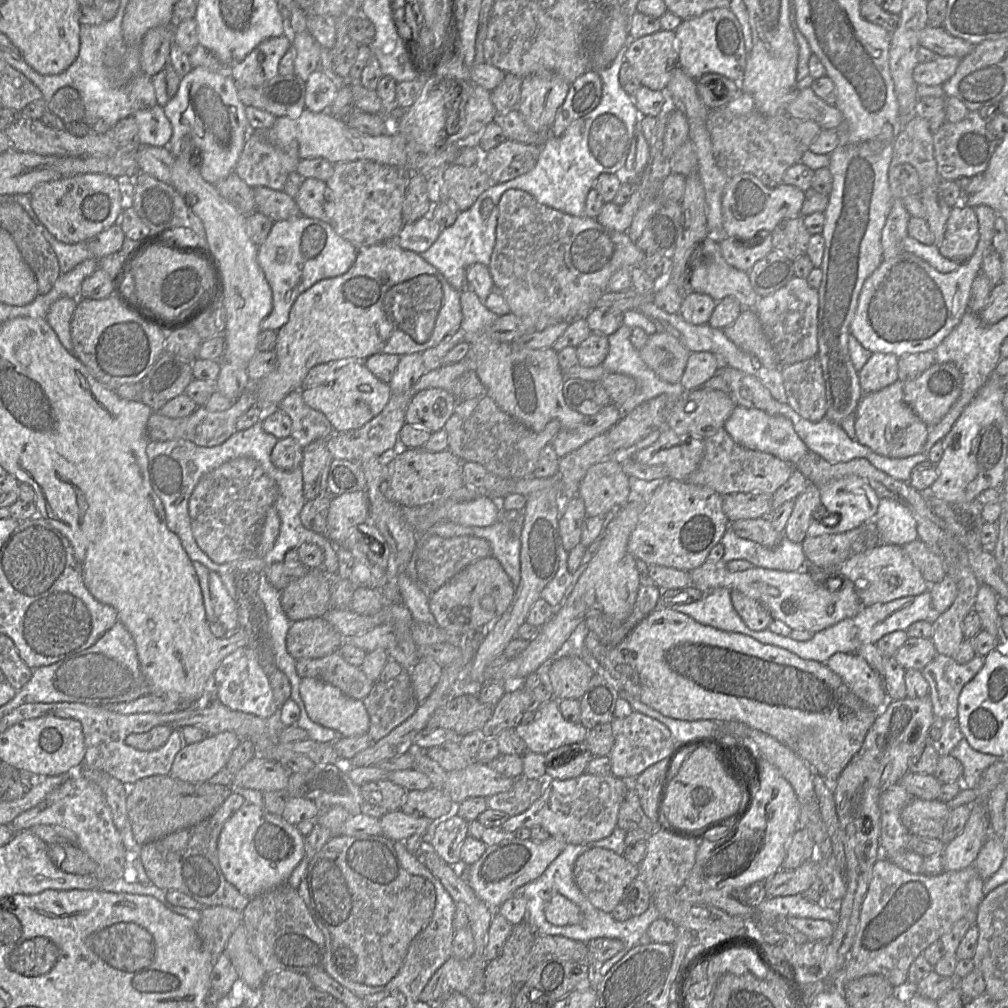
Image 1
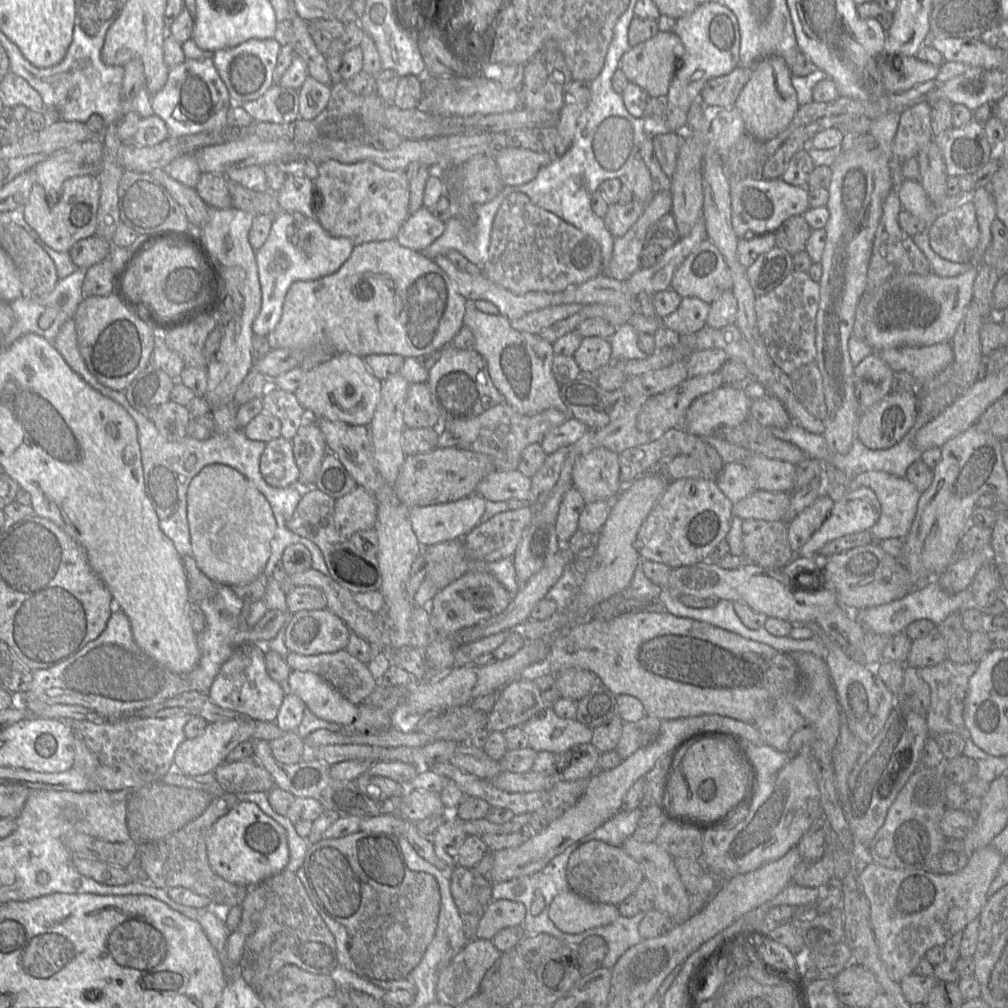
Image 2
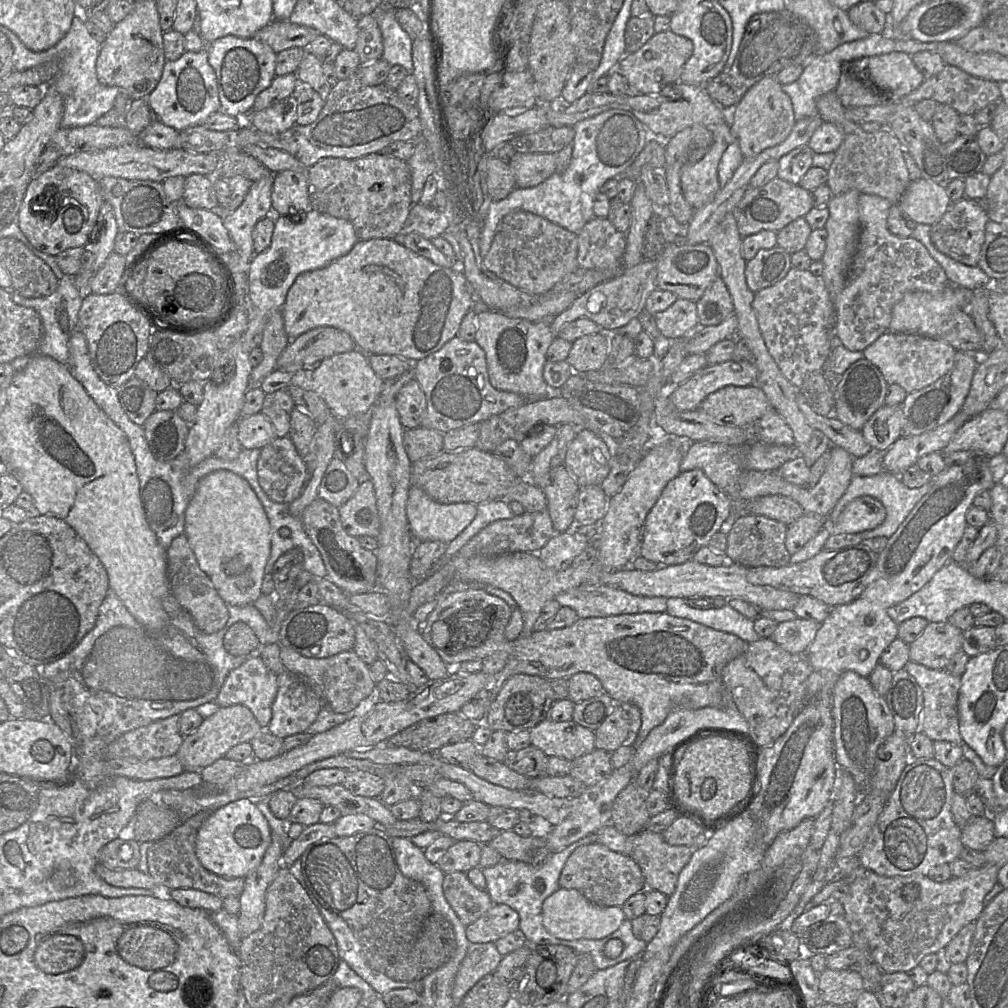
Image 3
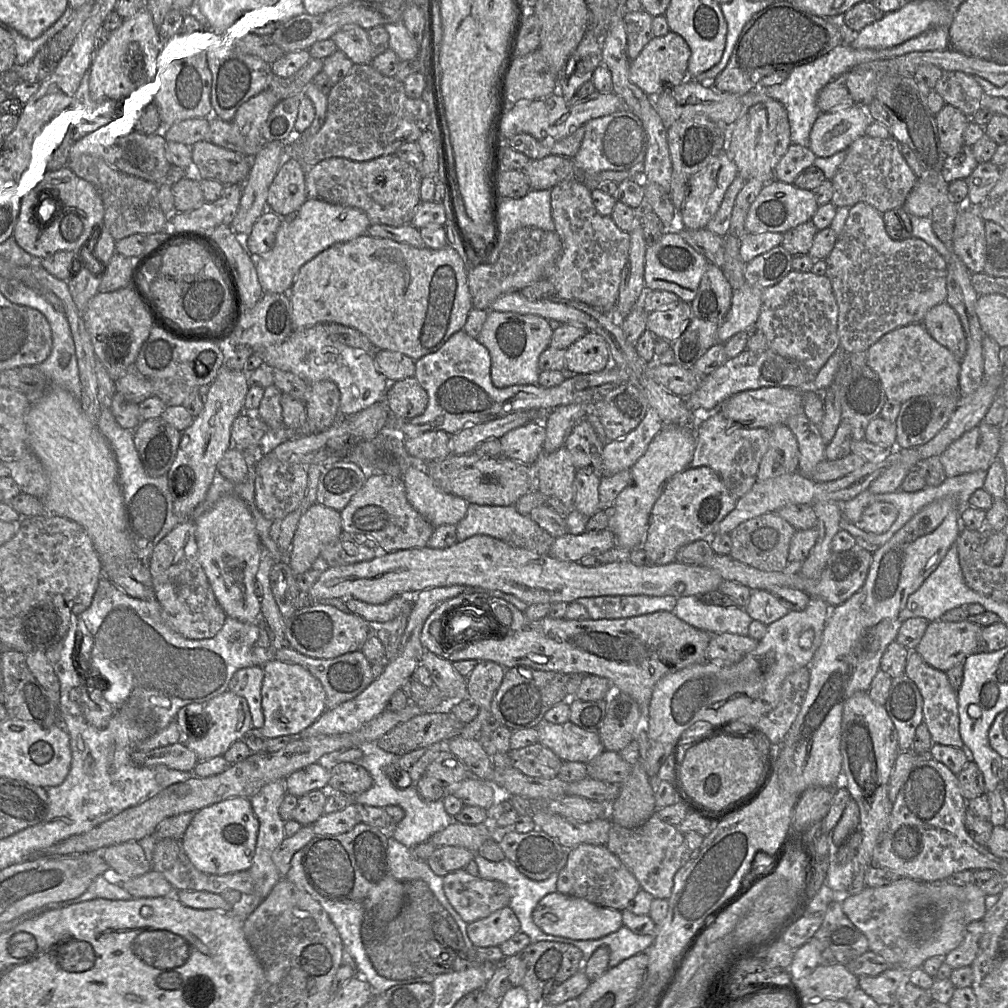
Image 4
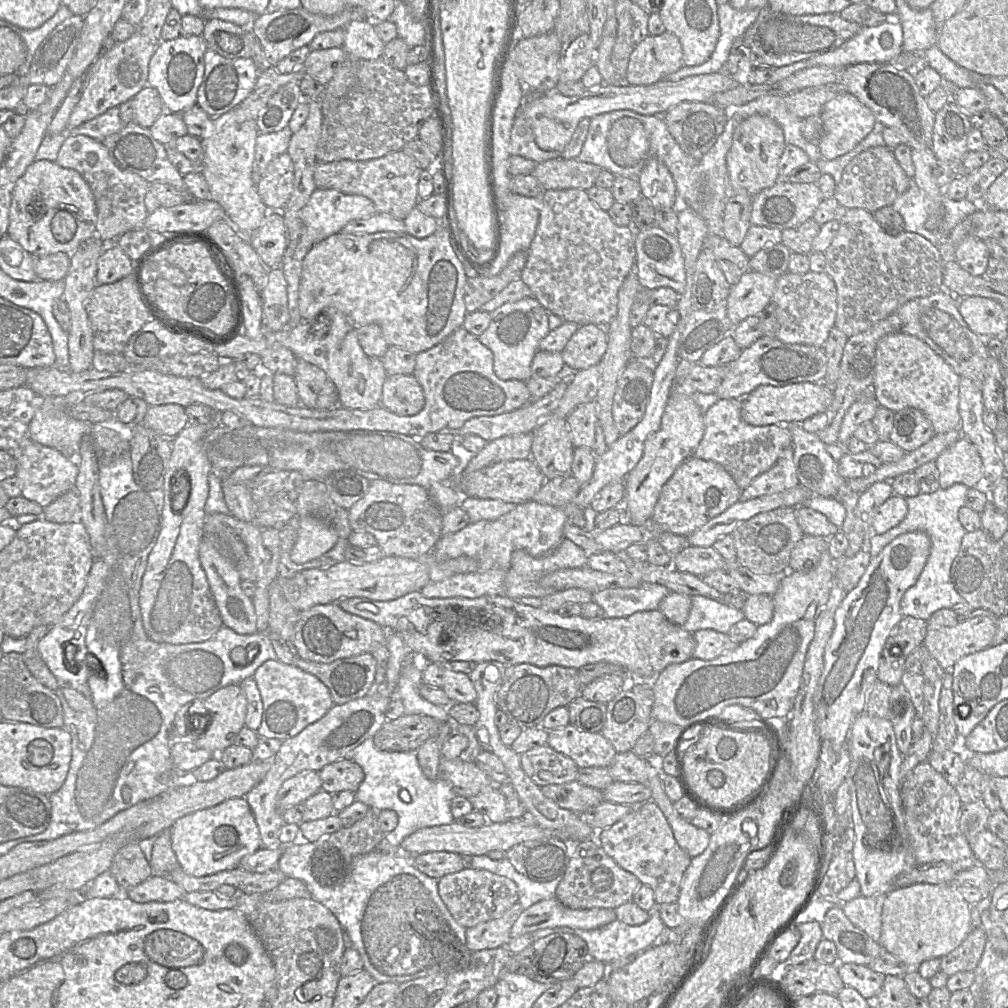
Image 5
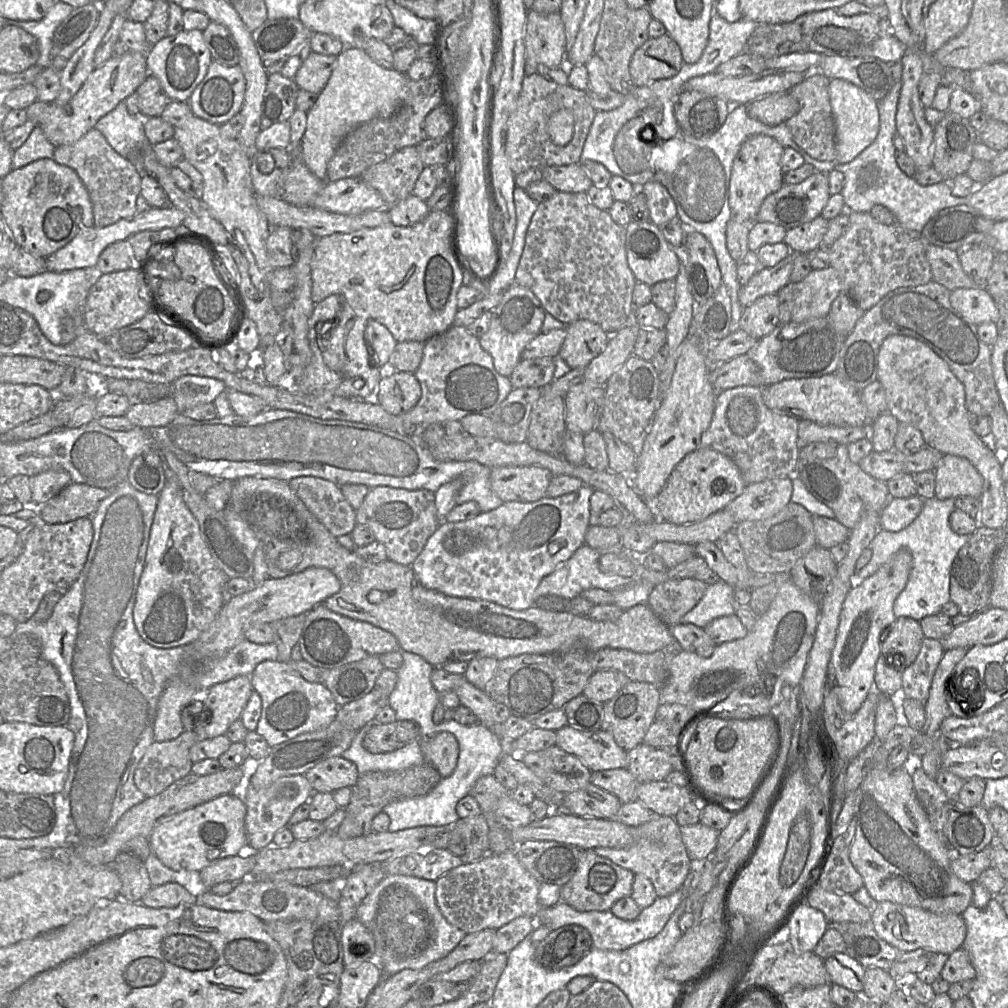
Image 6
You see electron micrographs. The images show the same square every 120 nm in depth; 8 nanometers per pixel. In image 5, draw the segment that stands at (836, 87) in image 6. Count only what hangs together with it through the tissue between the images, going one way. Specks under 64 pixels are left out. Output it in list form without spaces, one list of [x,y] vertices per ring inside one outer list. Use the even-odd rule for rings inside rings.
[[[848,91],[829,100],[821,111],[823,135],[818,149],[826,160],[833,160],[854,149],[874,128],[876,119],[871,110]]]

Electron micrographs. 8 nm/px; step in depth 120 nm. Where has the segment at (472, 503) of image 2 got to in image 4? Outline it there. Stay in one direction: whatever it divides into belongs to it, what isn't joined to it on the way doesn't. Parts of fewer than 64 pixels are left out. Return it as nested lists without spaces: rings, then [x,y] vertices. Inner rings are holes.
[[[411,465],[402,479],[410,504],[435,528],[457,525],[465,517],[468,503],[439,488],[426,473],[426,465]]]

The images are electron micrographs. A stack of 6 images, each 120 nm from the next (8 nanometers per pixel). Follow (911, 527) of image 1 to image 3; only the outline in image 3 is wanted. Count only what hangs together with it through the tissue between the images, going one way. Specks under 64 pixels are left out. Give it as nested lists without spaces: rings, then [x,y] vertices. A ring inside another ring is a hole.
[[[881,472],[871,476],[853,476],[845,493],[838,500],[833,510],[827,516],[827,523],[835,523],[845,506],[848,505],[852,500],[857,497],[868,495],[878,499],[883,504],[886,510],[886,516],[884,521],[879,526],[872,530],[861,532],[860,536],[864,540],[876,537],[889,538],[896,532],[898,527],[906,519],[920,499],[929,491],[929,489],[930,482],[919,488],[908,488],[902,483],[898,475],[889,472]]]

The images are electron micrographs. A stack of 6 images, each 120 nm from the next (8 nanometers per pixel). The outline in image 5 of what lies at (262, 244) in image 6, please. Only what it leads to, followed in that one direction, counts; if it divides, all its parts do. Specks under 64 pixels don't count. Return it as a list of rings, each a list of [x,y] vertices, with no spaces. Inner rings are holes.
[[[237,106],[213,118],[213,124],[214,133],[208,138],[201,139],[204,151],[201,174],[208,184],[210,199],[222,206],[226,218],[241,233],[250,234],[262,225],[269,213],[252,178],[256,139],[260,134],[257,122],[246,119],[244,110]]]

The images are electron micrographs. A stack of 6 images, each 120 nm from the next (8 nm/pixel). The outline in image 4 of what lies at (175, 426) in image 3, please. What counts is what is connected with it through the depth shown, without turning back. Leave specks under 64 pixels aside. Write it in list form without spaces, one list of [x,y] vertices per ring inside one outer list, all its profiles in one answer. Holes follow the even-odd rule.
[[[157,417],[141,421],[133,434],[145,472],[152,477],[166,475],[176,457],[182,432]]]

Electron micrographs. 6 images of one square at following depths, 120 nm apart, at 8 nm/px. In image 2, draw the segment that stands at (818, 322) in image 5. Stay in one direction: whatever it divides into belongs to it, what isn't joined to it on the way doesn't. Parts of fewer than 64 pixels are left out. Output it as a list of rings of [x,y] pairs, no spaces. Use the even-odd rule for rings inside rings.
[[[795,271],[770,292],[756,297],[754,310],[759,334],[771,360],[788,376],[802,365],[815,362],[819,299],[819,283],[814,282],[808,273]]]

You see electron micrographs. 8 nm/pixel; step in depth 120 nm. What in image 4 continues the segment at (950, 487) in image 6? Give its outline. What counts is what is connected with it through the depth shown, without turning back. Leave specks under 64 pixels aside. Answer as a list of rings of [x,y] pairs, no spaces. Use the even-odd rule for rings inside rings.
[[[981,422],[954,441],[940,455],[946,477],[955,477],[978,470],[987,471],[998,459],[1000,447],[999,427]]]

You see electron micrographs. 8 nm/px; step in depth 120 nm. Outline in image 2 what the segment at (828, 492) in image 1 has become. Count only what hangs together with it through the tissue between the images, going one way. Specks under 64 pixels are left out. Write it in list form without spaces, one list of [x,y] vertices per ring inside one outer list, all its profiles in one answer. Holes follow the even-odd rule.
[[[862,486],[847,492],[834,502],[826,520],[796,553],[796,556],[818,554],[825,544],[837,538],[870,530],[878,520],[880,512],[880,503],[870,488]]]

